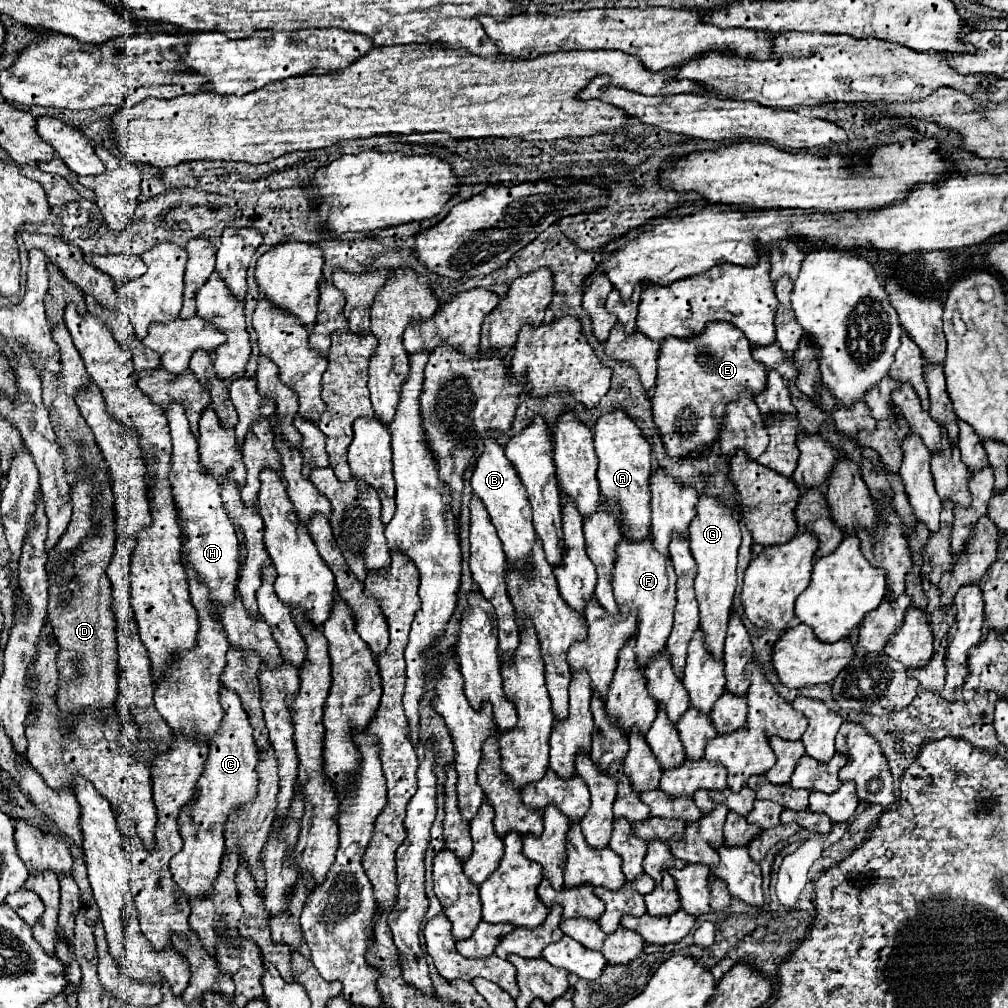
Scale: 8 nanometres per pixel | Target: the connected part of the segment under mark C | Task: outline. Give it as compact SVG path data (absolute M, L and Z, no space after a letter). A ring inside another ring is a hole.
M223 688L221 704L225 716L223 724L219 726L219 736L215 736L215 740L209 744L207 764L201 780L197 780L193 800L189 800L179 812L179 834L183 838L183 848L171 858L169 864L173 882L189 898L211 892L211 886L219 874L221 856L225 854L223 824L231 812L235 812L241 804L249 804L257 794L257 746L247 712L243 710L237 692L231 692L231 688Z

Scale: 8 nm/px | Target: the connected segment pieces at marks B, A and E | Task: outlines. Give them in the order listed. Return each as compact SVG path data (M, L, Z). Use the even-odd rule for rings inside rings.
M493 438L485 440L485 450L477 458L477 464L471 476L471 486L473 486L473 492L483 500L491 516L491 522L497 528L507 560L519 564L515 572L523 572L521 564L529 560L531 548L535 544L535 530L531 524L531 506L527 504L527 494L523 492L523 486L519 484L519 474L515 472L515 466L505 456L505 448L497 444Z
M611 410L597 418L595 422L595 454L599 456L599 486L601 496L607 504L619 502L619 520L621 530L627 538L643 540L651 532L651 492L649 492L649 474L651 474L651 444L643 438L639 426L625 416L623 410Z
M707 324L699 340L665 340L659 354L657 384L651 396L655 424L667 454L685 458L705 450L721 434L727 402L747 388L759 394L767 380L767 368L751 356L751 342L733 324Z

